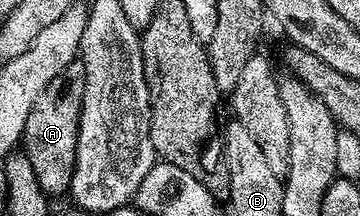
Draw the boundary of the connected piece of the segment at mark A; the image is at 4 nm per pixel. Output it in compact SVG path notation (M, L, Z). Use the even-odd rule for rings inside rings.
M76 59L48 86L44 94L36 98L36 106L32 106L32 114L28 114L28 122L24 126L21 147L28 162L32 162L32 170L36 174L36 182L40 182L40 190L47 197L65 197L70 190L72 174L76 170L76 138L80 126L80 110L84 98L84 82L86 71L81 59Z

